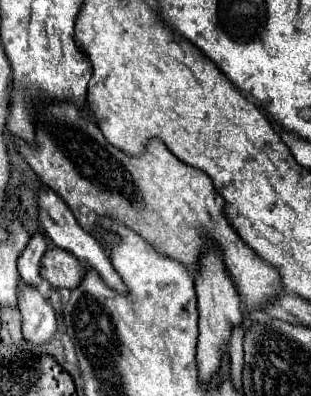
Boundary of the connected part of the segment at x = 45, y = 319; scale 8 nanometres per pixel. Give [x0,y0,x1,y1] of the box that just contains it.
[18,286,56,344]

